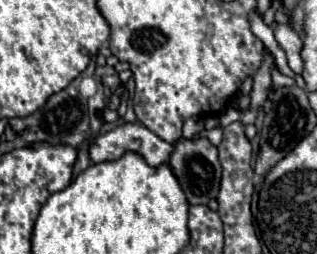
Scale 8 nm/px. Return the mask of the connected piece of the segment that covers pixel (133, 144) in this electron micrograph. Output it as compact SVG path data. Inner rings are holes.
M140 123L120 125L90 143L90 157L94 163L116 161L124 153L138 153L152 167L160 167L172 153L172 143L162 141Z

